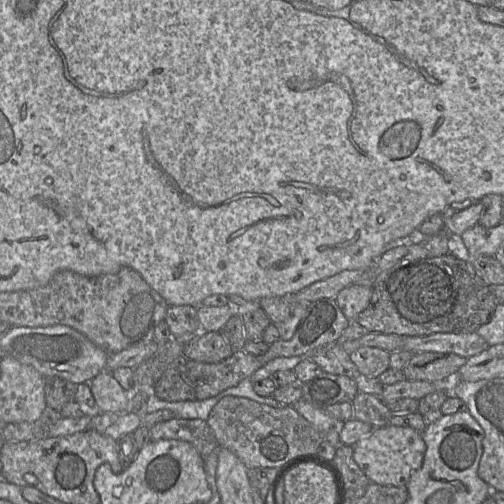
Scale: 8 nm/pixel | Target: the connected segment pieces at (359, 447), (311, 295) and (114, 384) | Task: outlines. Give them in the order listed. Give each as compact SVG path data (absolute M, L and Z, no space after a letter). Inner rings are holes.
M388 424L375 428L353 446L353 459L371 483L381 486L406 487L411 475L422 467L426 444L421 433L410 427Z
M366 269L346 270L332 277L317 281L296 293L297 301L314 302L325 298L336 298L337 294L356 282Z
M103 370L89 384L98 413L127 413L130 393L118 383L110 372Z

